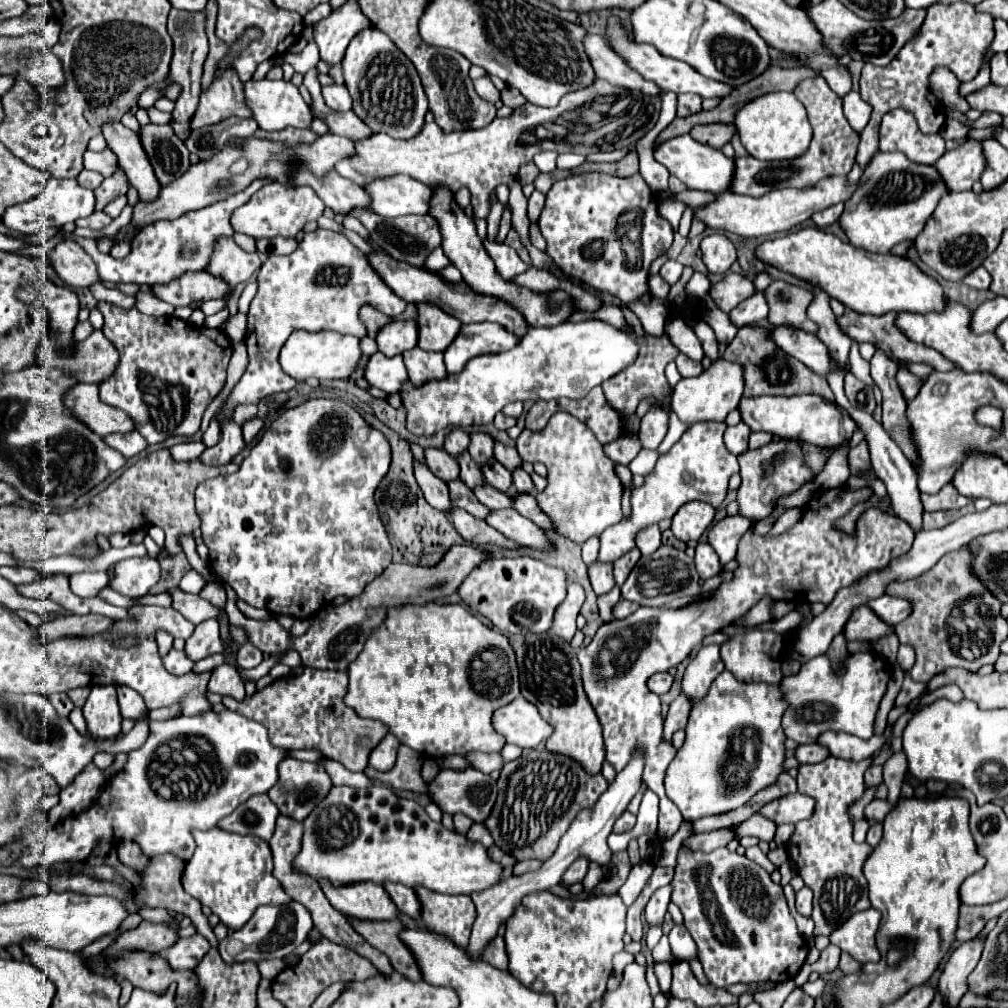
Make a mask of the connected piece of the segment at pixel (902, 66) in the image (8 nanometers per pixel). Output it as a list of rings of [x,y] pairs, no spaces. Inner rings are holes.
[[[953,2],[953,4],[933,4],[927,8],[927,18],[921,26],[921,34],[913,40],[909,40],[899,54],[889,62],[889,66],[875,66],[865,64],[859,80],[859,92],[861,98],[871,104],[871,120],[865,126],[865,130],[859,134],[859,150],[857,150],[857,162],[861,168],[867,166],[871,156],[879,150],[879,124],[883,114],[903,108],[907,112],[913,112],[919,128],[923,132],[939,132],[945,124],[945,110],[943,104],[937,100],[937,96],[931,92],[929,76],[935,68],[943,66],[949,68],[959,82],[973,80],[983,62],[989,62],[995,52],[991,52],[991,42],[995,38],[993,32],[993,16],[987,12],[977,12],[975,4],[969,2]]]

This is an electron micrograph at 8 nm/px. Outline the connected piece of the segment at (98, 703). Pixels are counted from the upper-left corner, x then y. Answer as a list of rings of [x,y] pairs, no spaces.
[[[93,686],[83,706],[87,732],[95,740],[113,738],[121,732],[121,712],[117,704],[115,686]]]

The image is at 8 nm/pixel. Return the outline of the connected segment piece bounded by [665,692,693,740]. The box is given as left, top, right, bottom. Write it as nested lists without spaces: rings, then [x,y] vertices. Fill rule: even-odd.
[[[679,694],[671,706],[669,706],[669,712],[667,712],[667,718],[665,718],[665,738],[671,740],[673,732],[675,730],[681,730],[687,726],[687,716],[691,712],[691,698],[687,694]]]

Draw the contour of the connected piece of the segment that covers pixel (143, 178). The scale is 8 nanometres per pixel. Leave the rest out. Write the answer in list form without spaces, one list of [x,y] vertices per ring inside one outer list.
[[[105,122],[101,126],[101,132],[107,140],[107,146],[119,156],[121,168],[129,184],[139,190],[139,198],[145,202],[155,200],[161,184],[157,184],[157,178],[145,156],[145,150],[141,148],[137,132],[125,128],[121,122]]]

